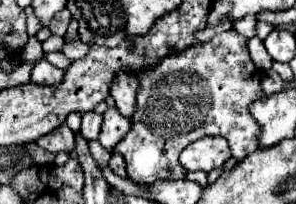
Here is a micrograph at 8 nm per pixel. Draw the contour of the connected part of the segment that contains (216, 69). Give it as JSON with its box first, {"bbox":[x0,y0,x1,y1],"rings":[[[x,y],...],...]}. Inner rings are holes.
{"bbox":[112,29,264,183],"rings":[[[234,29],[218,33],[208,43],[192,45],[180,53],[172,53],[150,71],[142,71],[140,91],[136,95],[136,111],[130,131],[112,149],[126,159],[128,177],[134,183],[154,183],[158,179],[184,179],[186,169],[180,167],[178,155],[190,141],[206,135],[228,139],[232,157],[242,161],[250,151],[258,149],[258,123],[248,115],[248,105],[264,97],[264,73],[248,55],[248,39]]]}

